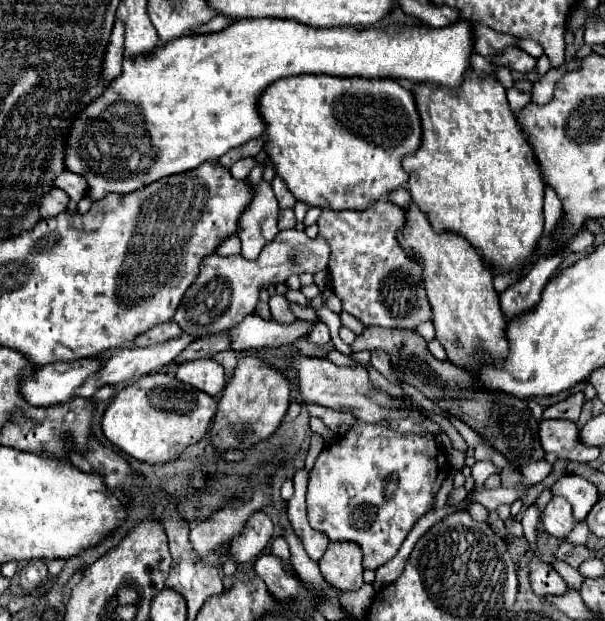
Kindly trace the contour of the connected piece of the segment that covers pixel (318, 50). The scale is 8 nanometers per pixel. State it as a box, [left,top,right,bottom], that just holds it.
[65,18,473,202]

